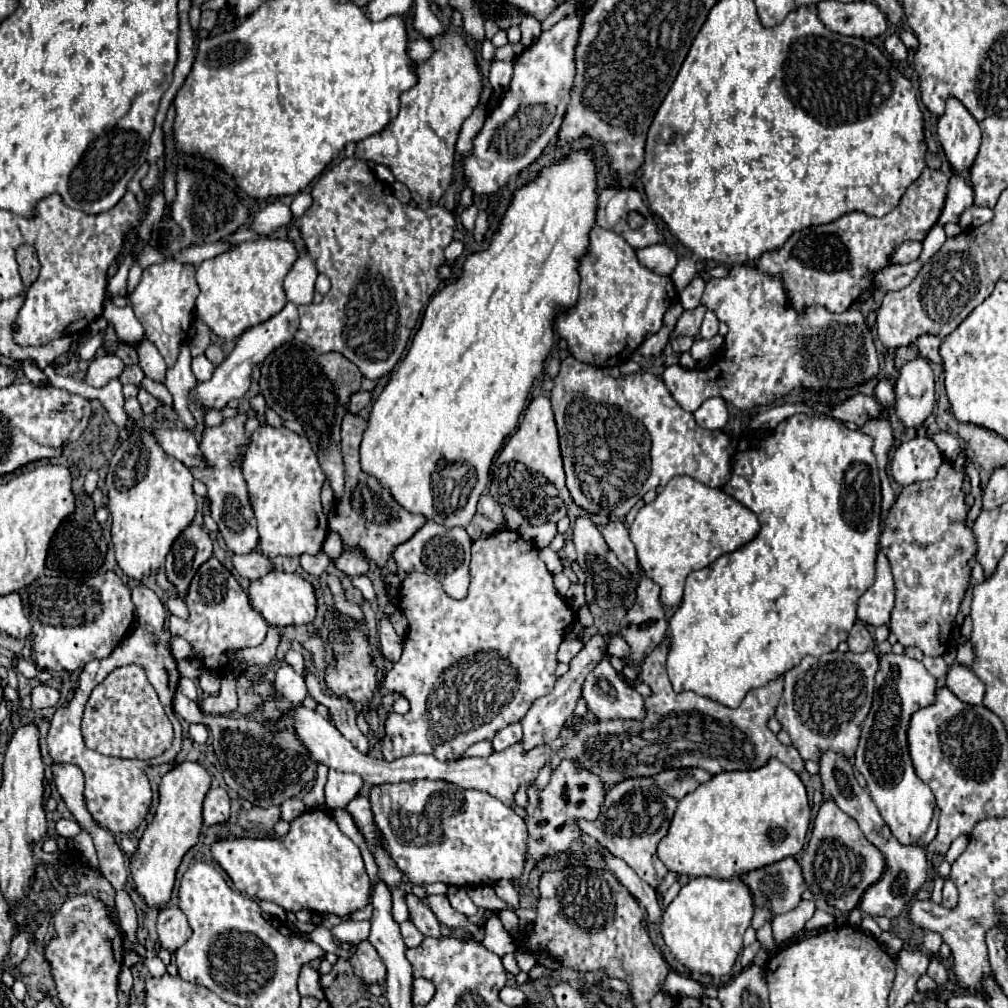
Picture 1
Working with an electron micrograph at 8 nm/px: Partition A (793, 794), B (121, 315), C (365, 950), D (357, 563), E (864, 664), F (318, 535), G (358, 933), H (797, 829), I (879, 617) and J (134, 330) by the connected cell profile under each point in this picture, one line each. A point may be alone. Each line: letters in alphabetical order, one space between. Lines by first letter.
A H
B J
C
D
E
F
G
I

